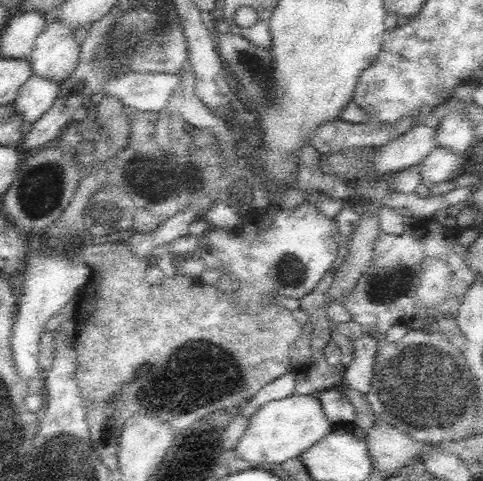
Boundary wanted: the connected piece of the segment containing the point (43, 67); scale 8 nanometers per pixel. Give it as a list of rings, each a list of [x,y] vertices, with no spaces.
[[[58,19],[50,20],[29,54],[32,74],[60,83],[76,68],[80,50],[74,29]]]

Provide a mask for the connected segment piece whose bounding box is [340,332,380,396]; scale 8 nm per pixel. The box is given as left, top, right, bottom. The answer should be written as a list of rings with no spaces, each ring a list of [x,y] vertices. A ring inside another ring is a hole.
[[[364,332],[353,342],[353,357],[350,364],[345,367],[344,378],[342,380],[343,390],[352,388],[358,390],[363,396],[367,394],[371,387],[374,373],[374,360],[380,342],[377,338]]]

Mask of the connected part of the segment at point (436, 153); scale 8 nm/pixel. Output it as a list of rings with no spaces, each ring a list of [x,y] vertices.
[[[437,146],[421,164],[422,184],[430,187],[437,182],[459,178],[458,168],[462,166],[462,159],[460,155]]]

